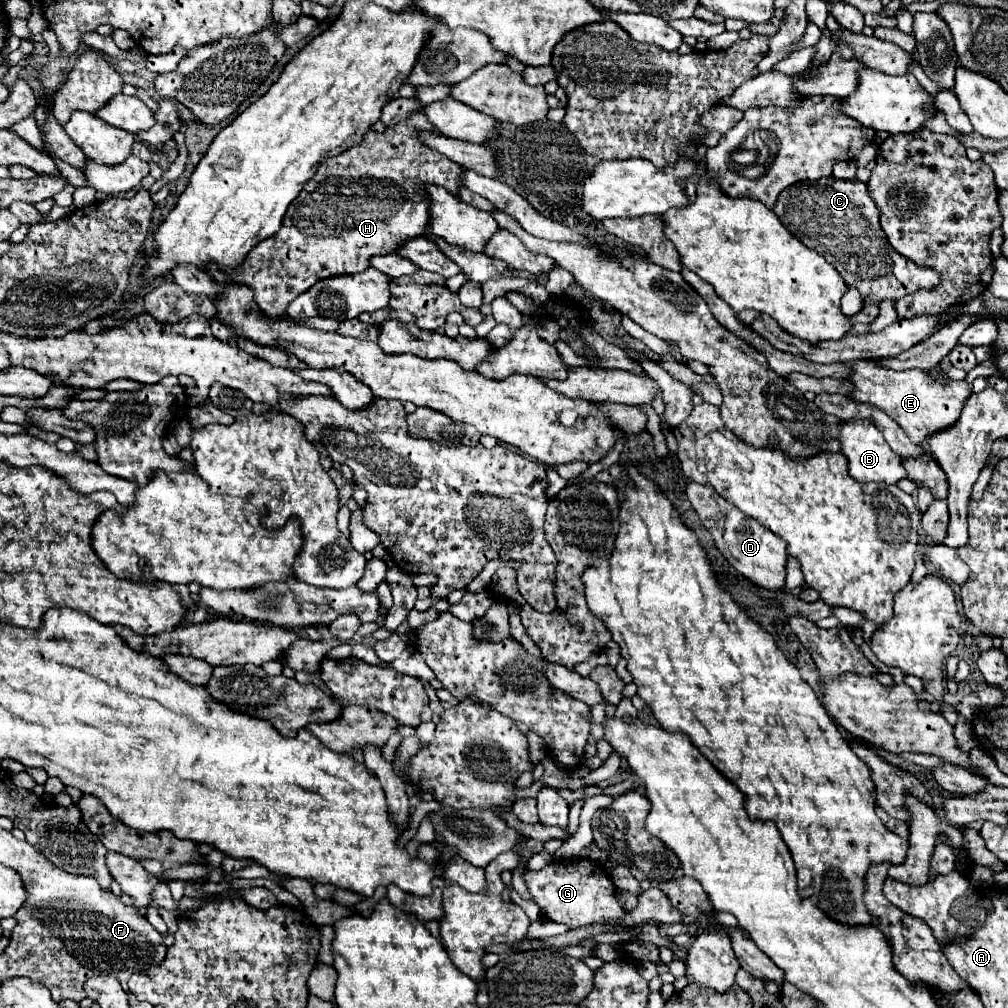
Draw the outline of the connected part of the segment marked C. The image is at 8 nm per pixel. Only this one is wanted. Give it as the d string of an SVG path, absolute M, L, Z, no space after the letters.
M834 176L820 178L820 180L804 180L788 186L780 192L776 206L772 208L780 222L808 248L814 248L826 262L830 262L838 274L844 278L848 288L856 288L862 296L862 300L872 300L874 304L880 304L884 300L898 300L906 294L918 292L918 290L932 290L940 284L940 272L928 266L918 266L912 260L906 260L906 256L900 256L884 236L884 230L880 226L880 212L876 208L876 202L868 194L868 188L858 178L852 180L840 180Z

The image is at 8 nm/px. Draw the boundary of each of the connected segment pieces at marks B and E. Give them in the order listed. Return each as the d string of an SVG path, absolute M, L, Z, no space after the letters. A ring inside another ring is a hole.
M872 418L860 420L840 420L840 446L842 454L848 458L848 474L858 482L886 482L896 484L900 478L906 478L902 458L886 444L882 432L876 428Z
M854 360L848 362L848 368L852 370L848 380L854 384L852 392L848 392L848 398L854 402L868 402L884 410L894 422L898 422L898 426L910 436L914 444L924 444L928 432L936 432L936 428L954 424L960 416L964 400L972 394L972 384L968 382L950 382L944 386L928 378L928 374L918 368L898 372L884 368L878 360Z

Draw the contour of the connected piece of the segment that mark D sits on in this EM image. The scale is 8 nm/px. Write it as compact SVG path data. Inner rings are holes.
M688 482L686 496L692 508L698 512L704 526L712 532L720 552L740 574L744 574L748 580L752 580L754 584L766 590L780 590L784 586L784 578L786 578L784 566L788 554L786 554L786 542L780 536L776 536L772 530L764 528L758 520L752 520L732 504L728 504L724 498L718 496L716 490L712 490L712 486Z

